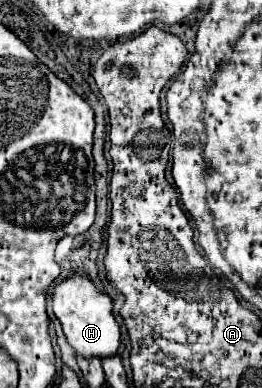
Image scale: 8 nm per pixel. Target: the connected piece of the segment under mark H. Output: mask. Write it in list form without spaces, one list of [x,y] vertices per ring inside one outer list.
[[[76,270],[66,282],[58,284],[52,292],[52,310],[62,324],[68,344],[78,356],[84,358],[110,358],[120,352],[120,328],[112,316],[112,300],[108,294],[100,292],[84,272]]]

